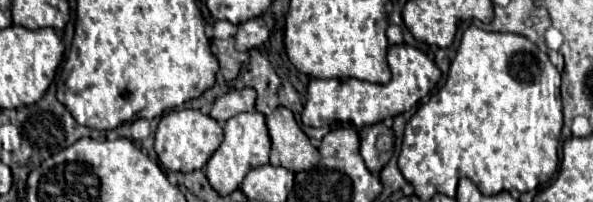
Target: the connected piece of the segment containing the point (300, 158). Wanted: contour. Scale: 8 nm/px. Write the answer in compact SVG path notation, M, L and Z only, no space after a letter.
M277 107L267 117L271 137L271 165L285 167L289 171L307 171L321 161L319 151L311 145L309 137L297 125L293 113L287 107Z

